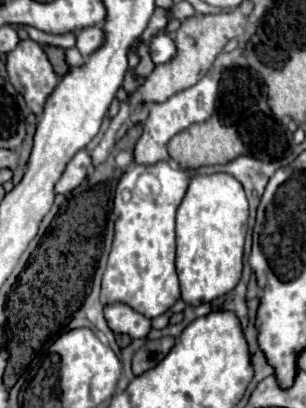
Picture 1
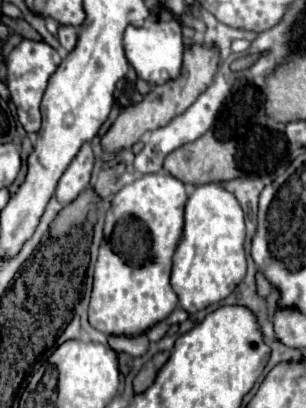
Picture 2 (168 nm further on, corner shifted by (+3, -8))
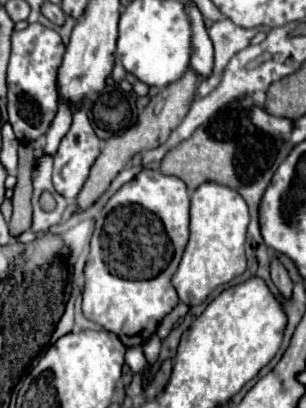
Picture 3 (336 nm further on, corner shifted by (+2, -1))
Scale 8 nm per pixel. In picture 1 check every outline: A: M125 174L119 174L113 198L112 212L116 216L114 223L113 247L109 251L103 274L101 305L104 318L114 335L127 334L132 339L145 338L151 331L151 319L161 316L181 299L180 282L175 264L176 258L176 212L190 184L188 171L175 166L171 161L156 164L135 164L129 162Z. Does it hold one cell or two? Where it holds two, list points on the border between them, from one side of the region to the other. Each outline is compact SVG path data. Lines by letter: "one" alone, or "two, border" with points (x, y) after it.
A: two, border (103, 306), (111, 303), (124, 303), (150, 319)

